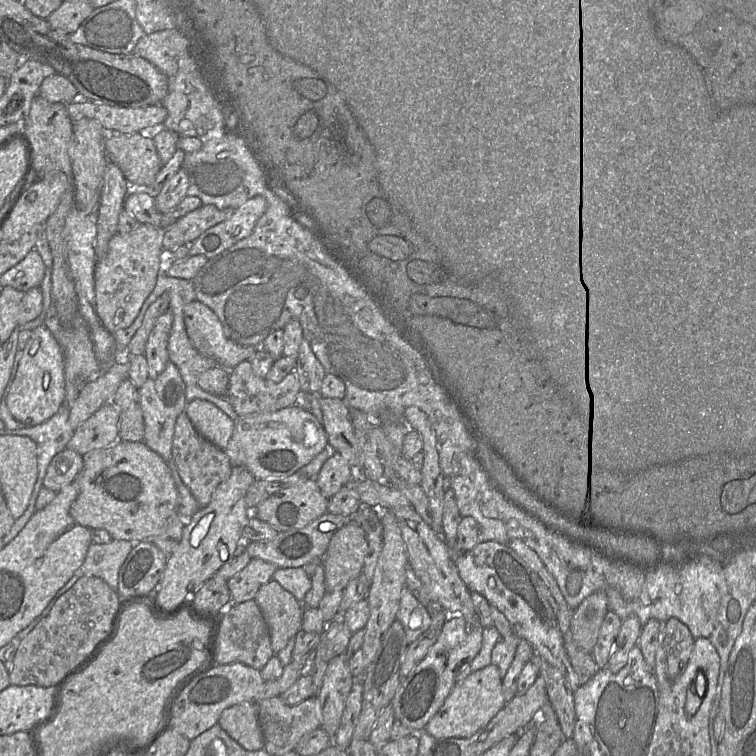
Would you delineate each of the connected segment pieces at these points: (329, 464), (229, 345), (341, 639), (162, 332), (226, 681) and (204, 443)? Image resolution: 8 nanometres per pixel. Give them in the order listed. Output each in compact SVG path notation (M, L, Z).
M334 451L322 466L316 480L321 494L331 499L356 474L355 468L339 452Z
M197 300L185 307L184 322L187 335L195 349L228 370L243 361L251 360L260 349L263 349L262 345L241 346L228 339L217 315Z
M340 617L328 623L325 631L321 634L320 642L311 651L305 666L301 669L301 676L312 675L311 663L315 656L329 662L334 657L344 654L352 634L347 624Z
M167 309L156 321L145 346L149 378L156 378L166 368L169 360L168 339L173 323L173 312Z
M240 662L217 665L206 674L194 679L176 700L170 729L189 740L213 727L226 708L242 703L256 702L256 695L263 685L260 670Z
M185 412L177 418L172 441L172 457L179 474L191 491L199 508L209 504L217 487L227 480L232 472L232 464L224 450L204 438L193 426Z

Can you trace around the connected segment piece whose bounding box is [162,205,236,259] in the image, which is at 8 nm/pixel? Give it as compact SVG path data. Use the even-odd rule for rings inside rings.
M202 205L198 209L187 213L180 219L177 219L173 224L163 231L162 247L165 252L165 259L166 254L173 252L183 245L190 245L209 228L228 220L233 215L235 210L236 209L234 208L220 209L214 205Z

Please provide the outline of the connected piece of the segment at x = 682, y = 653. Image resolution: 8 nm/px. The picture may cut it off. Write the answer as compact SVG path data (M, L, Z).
M670 618L662 624L661 643L666 657L667 675L676 679L685 670L694 647L694 639L685 624Z

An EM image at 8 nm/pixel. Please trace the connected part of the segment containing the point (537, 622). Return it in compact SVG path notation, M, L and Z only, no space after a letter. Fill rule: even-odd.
M496 541L479 542L473 549L454 555L453 561L459 577L468 590L471 593L483 596L491 606L497 608L506 617L515 635L519 639L526 640L531 645L533 655L558 667L565 678L574 687L578 687L577 676L564 646L565 634L562 633L558 625L557 603L540 576L531 568L529 569L525 566L522 559L508 545L503 545Z

